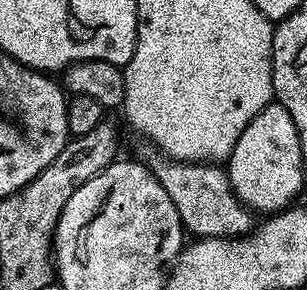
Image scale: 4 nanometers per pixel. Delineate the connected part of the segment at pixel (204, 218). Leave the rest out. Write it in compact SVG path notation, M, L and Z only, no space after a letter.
M155 156L149 162L161 188L169 192L177 216L181 216L184 231L195 238L238 238L253 229L252 211L235 195L231 181L222 165L209 162L176 162L174 158Z

